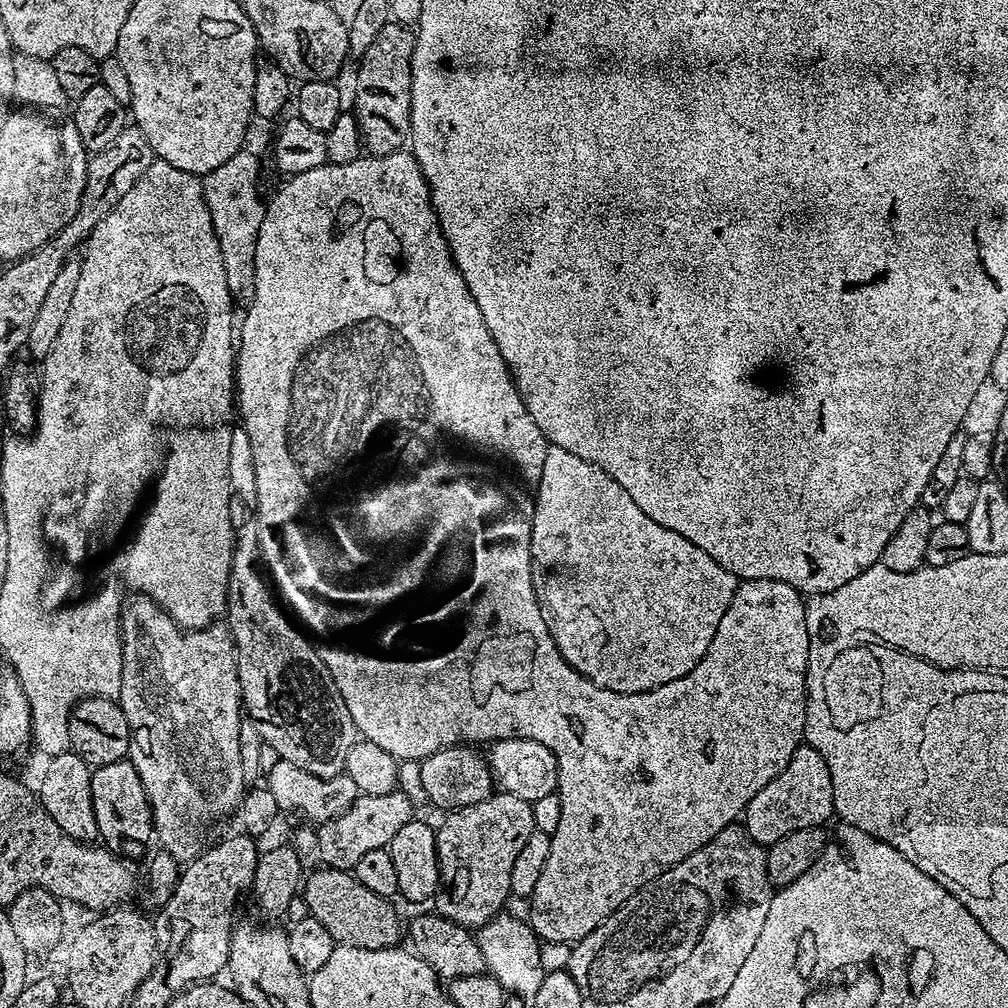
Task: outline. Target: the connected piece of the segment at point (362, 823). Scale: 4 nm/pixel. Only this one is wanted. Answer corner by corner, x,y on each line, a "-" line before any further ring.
399,790
382,796
359,796
342,814
338,814
334,819
326,821
315,829
317,831
316,852
320,855
319,863
325,868
337,868
343,872
355,869
357,862
366,854
370,854
370,850
388,847
394,834
398,834
398,830
402,830
406,822
413,820
412,811
414,811
412,800
406,798
406,794

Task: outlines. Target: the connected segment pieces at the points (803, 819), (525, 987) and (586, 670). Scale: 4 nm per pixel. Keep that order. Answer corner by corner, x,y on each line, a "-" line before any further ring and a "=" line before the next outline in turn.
806,742
801,743
794,754
790,754
790,762
786,762
786,770
778,774
744,808
742,827
748,837
754,842
771,846
786,834
794,834
794,830
806,830
827,825
828,819
833,819
834,813
834,782
830,778
830,770
826,766
826,758
818,754
=
501,914
490,922
486,922
474,935
487,964
490,975
500,981
505,993
520,996
525,1002
530,1002
538,994
538,986
542,986
546,975
544,960
540,957
542,941
527,919
=
549,447
546,463
542,466
542,478
538,482
538,490
536,491
530,550
532,551
532,581
538,598
538,606
542,610
542,618
546,618
546,626
550,630
562,658
566,658
566,662
571,668
578,670
578,674
590,678
590,682
594,682
600,688
614,690
618,694
649,692
658,686
666,686
666,682
674,682
674,678
682,678
686,674
690,674
690,670
694,670
694,666
698,666
698,662
706,654
706,650
714,638
714,630
718,630
718,622
722,622
722,614
726,614
726,610
730,610
730,602
734,598
738,583
736,576
730,574
730,570
718,566
718,562
714,562
714,558
710,558
710,554
706,554
706,550
694,546
694,542
690,542
690,538
682,538
682,534
674,534
674,530
666,530
666,526
658,526
658,522
654,522
654,518
646,518
646,513
634,503
634,498
630,498
630,494
626,494
626,490
622,490
622,486
618,486
618,482
614,482
614,478
610,478
610,474
606,474
606,470
598,470
598,466
594,466
594,462
586,462
586,458
578,458
578,454
570,454
570,450
562,450
561,448

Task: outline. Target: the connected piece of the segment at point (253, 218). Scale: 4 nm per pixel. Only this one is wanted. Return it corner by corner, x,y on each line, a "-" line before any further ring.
248,151
234,154
218,170
210,170
202,177
206,206
222,250
222,266
226,266
226,286
240,306
248,305
254,298
254,254
258,250
258,230
262,230
266,207
265,197
260,197
260,160

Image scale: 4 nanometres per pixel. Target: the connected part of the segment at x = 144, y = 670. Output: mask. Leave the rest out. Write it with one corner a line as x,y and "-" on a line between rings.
143,594
133,595
123,601
120,610
120,653
122,654
122,686
118,703
126,714
128,723
128,756
134,770
138,770
138,778
142,778
142,786
146,786
146,798
152,807
152,827
155,839
160,839
159,847
168,852
177,862
195,860
206,847
204,835
215,820
220,820
228,811
239,805
246,787
242,778
242,757
239,753
239,724
242,717
240,702
240,683
236,673
236,651
232,645
232,636
228,625
224,622
213,622
204,628
179,628
169,616
163,612
150,597

